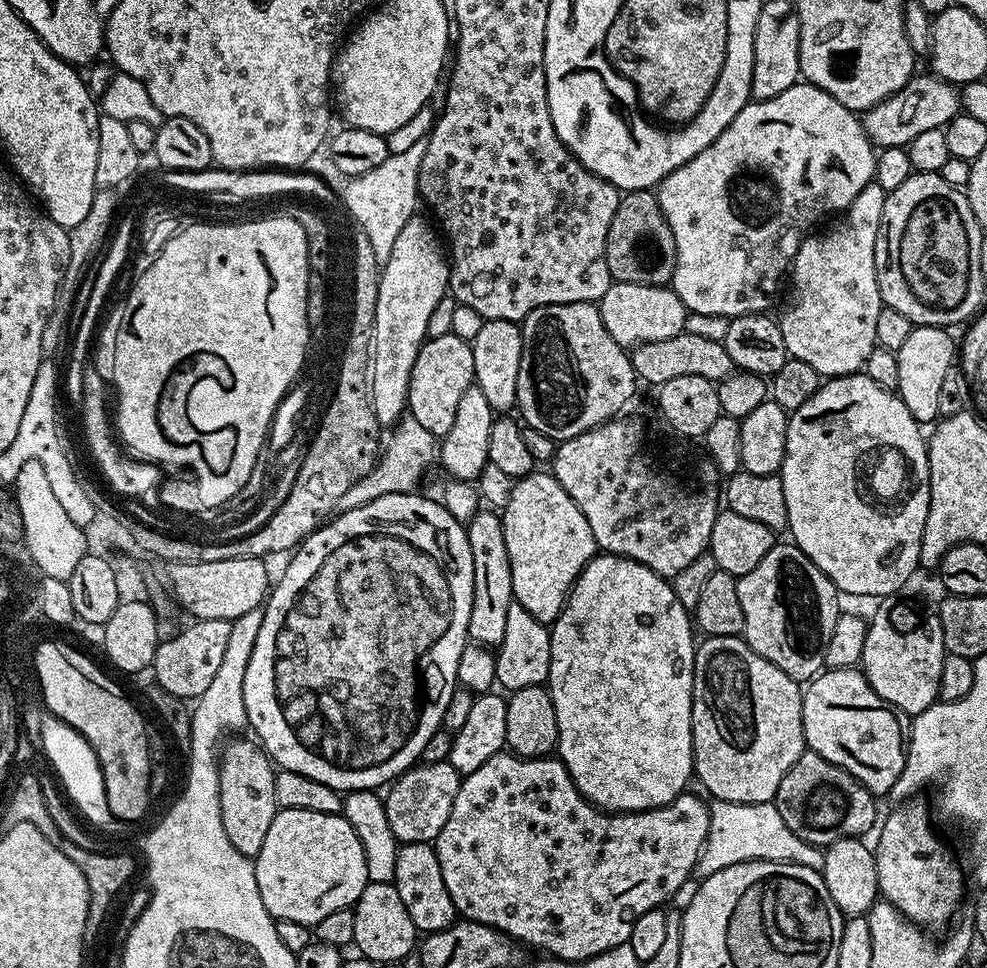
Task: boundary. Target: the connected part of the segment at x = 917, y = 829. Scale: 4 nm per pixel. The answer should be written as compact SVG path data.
M909 798L903 802L897 803L895 805L896 809L893 810L892 813L889 814L888 817L883 820L879 825L880 828L880 837L877 838L876 844L874 843L874 851L876 853L876 869L878 870L878 886L880 887L879 895L883 897L883 899L887 900L888 903L893 904L896 909L902 913L906 919L912 921L913 924L919 926L921 929L929 930L928 928L940 928L944 923L947 922L948 919L951 918L952 915L956 912L956 907L960 904L960 899L964 896L964 876L966 880L966 872L960 869L960 864L958 861L952 857L952 852L947 848L946 845L940 841L940 836L938 833L932 829L932 816L933 813L930 811L928 813L928 808L926 805L920 801L920 798Z

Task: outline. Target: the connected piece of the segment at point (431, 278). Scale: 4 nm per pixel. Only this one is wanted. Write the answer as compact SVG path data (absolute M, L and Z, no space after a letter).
M413 218L402 226L402 234L398 234L394 250L390 250L390 258L380 270L376 303L377 347L372 352L372 376L375 379L376 405L381 410L380 420L384 425L391 416L400 418L405 415L410 374L428 334L430 313L449 291L450 260L445 245L437 229L432 229L420 219Z

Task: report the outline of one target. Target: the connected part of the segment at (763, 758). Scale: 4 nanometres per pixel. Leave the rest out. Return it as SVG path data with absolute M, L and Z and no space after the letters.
M710 636L699 641L692 687L692 766L709 797L739 804L775 801L782 778L806 750L802 726L802 688L791 676L762 658L740 636Z

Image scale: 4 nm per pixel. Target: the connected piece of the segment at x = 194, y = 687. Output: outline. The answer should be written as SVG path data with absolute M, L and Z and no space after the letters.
M193 619L177 636L161 639L152 659L156 683L162 690L183 700L195 700L210 686L230 639L231 620Z

